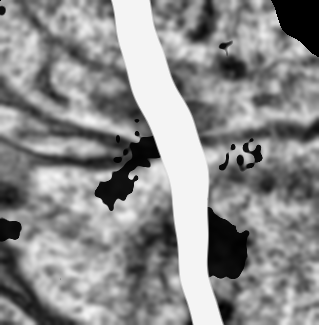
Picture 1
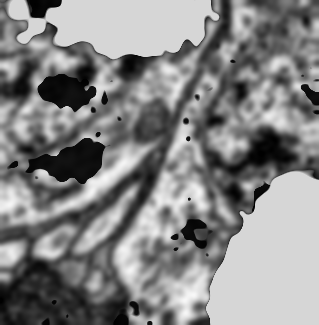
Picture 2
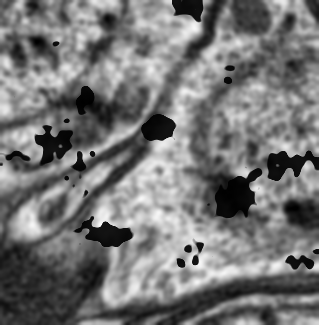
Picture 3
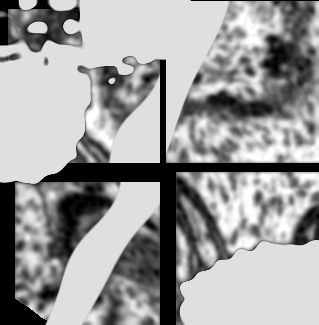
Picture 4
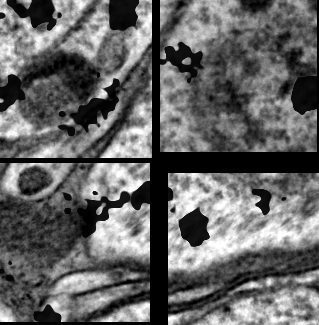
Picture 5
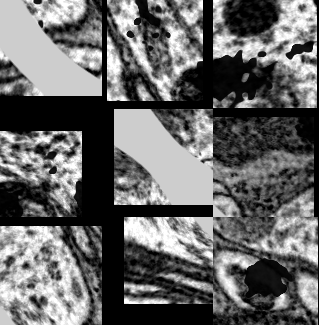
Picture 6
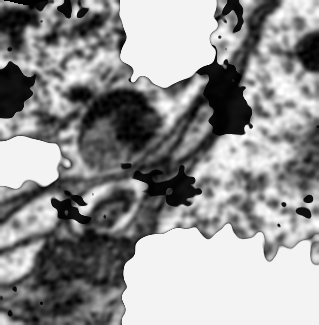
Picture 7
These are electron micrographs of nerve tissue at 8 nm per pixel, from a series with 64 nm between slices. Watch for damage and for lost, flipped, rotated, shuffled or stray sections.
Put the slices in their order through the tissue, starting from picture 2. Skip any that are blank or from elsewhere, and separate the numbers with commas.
2, 1, 3, 4, 5, 6, 7

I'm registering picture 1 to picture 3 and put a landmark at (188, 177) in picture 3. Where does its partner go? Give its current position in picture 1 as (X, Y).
(154, 214)

